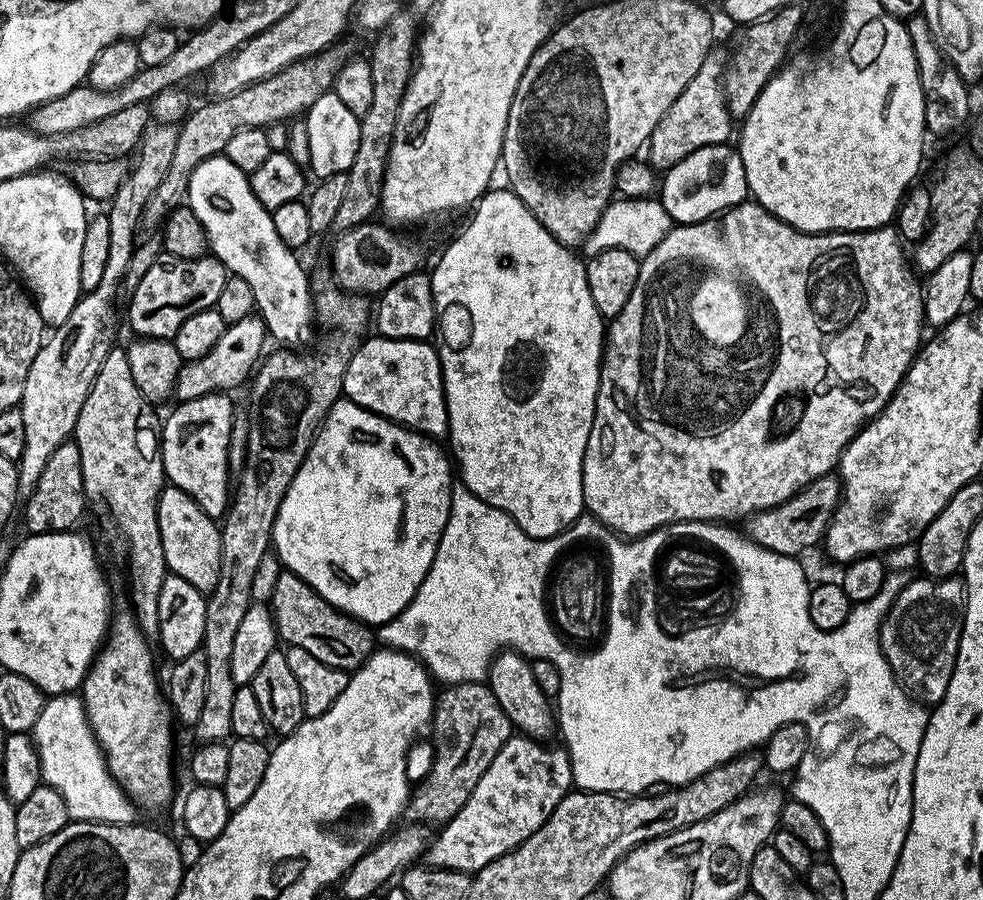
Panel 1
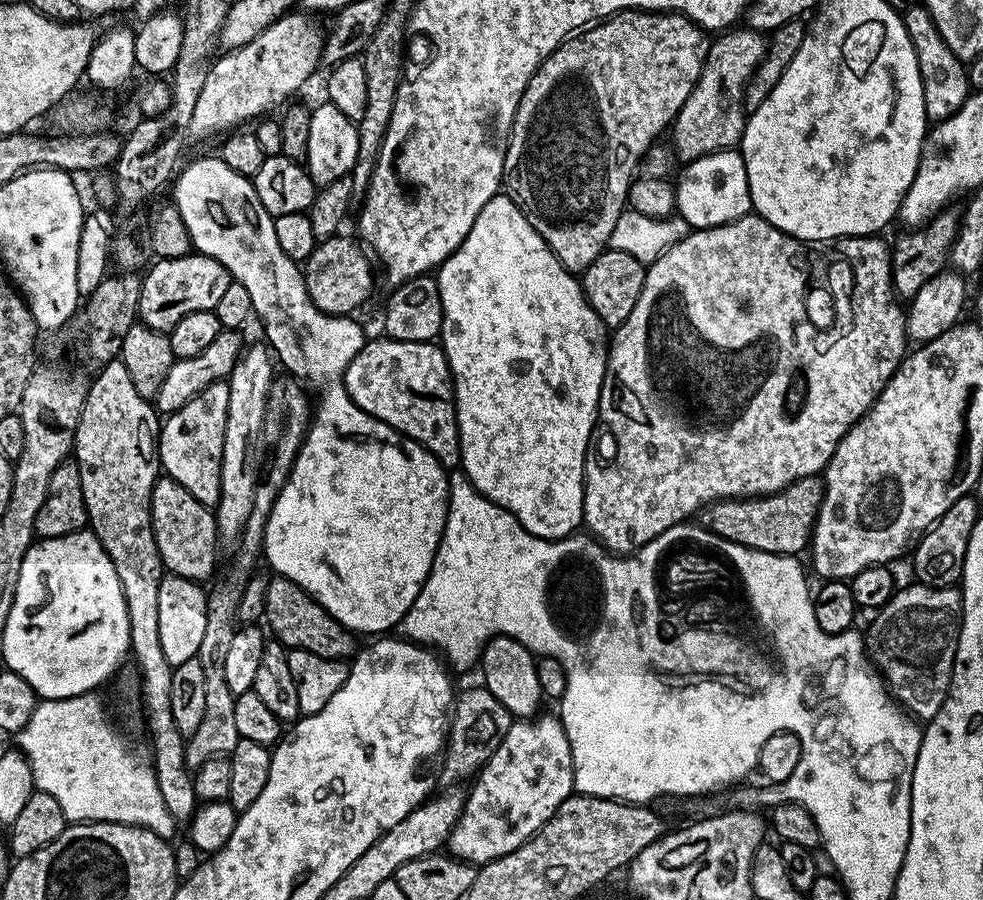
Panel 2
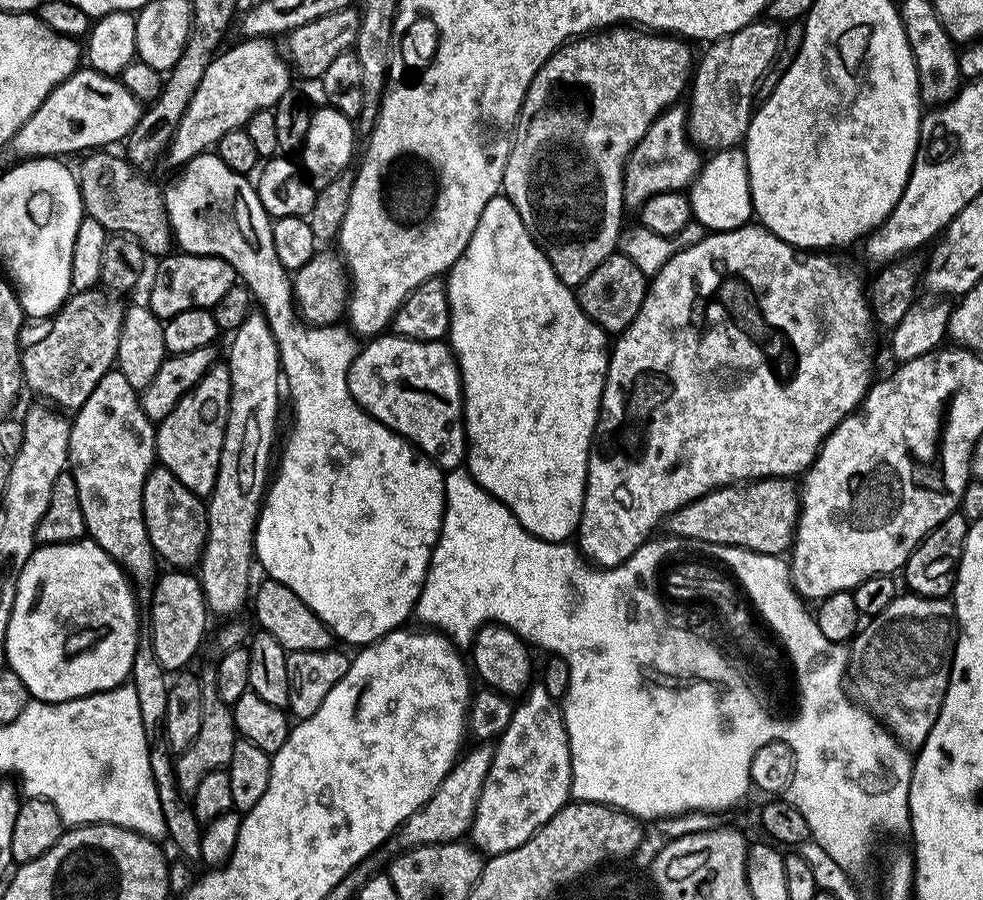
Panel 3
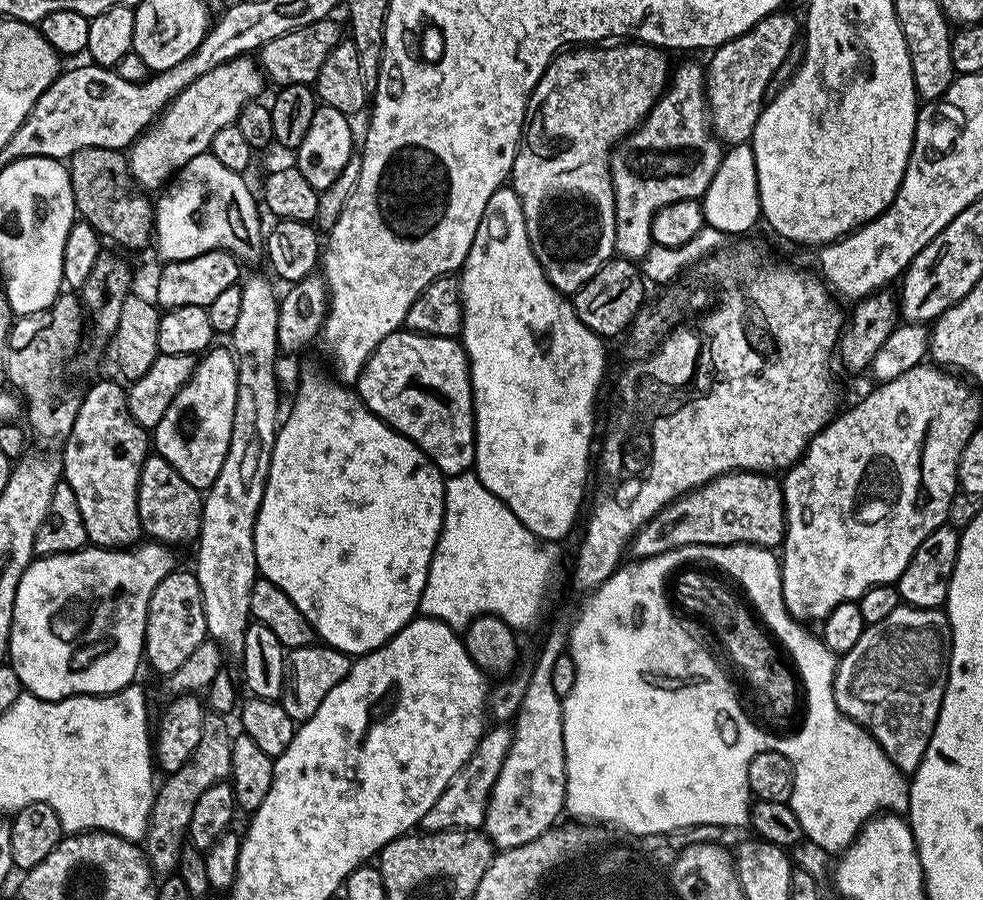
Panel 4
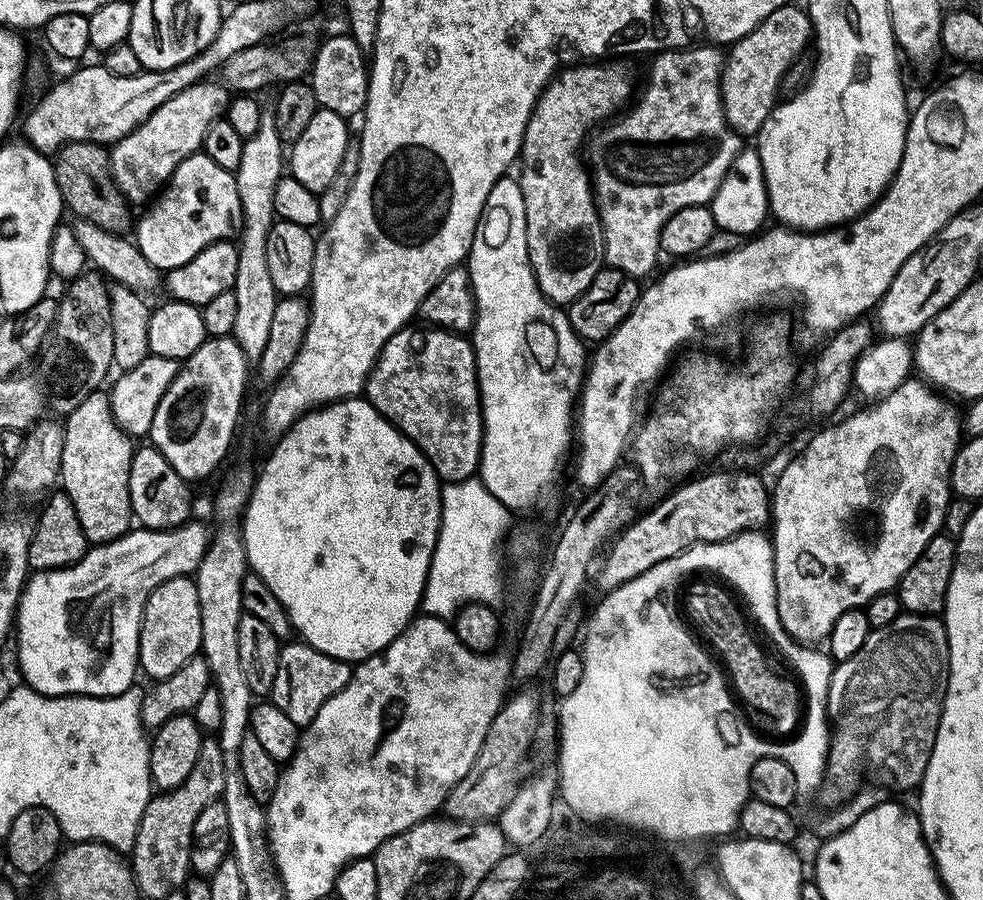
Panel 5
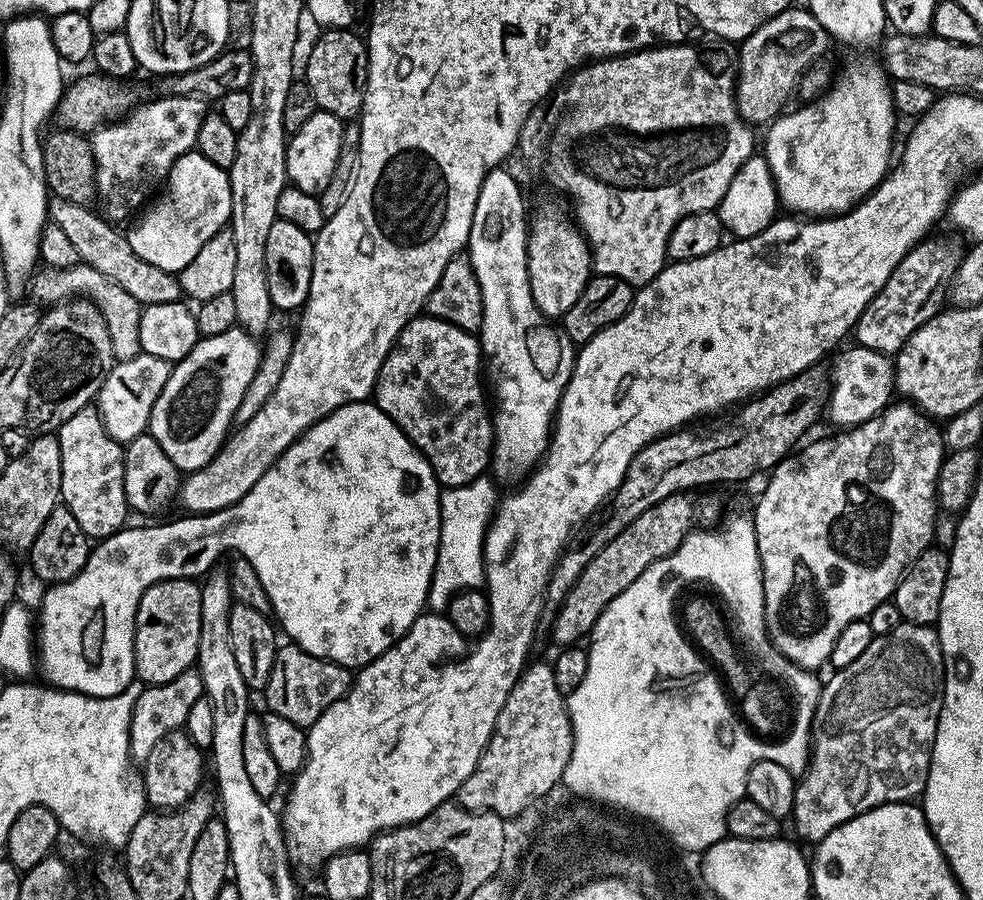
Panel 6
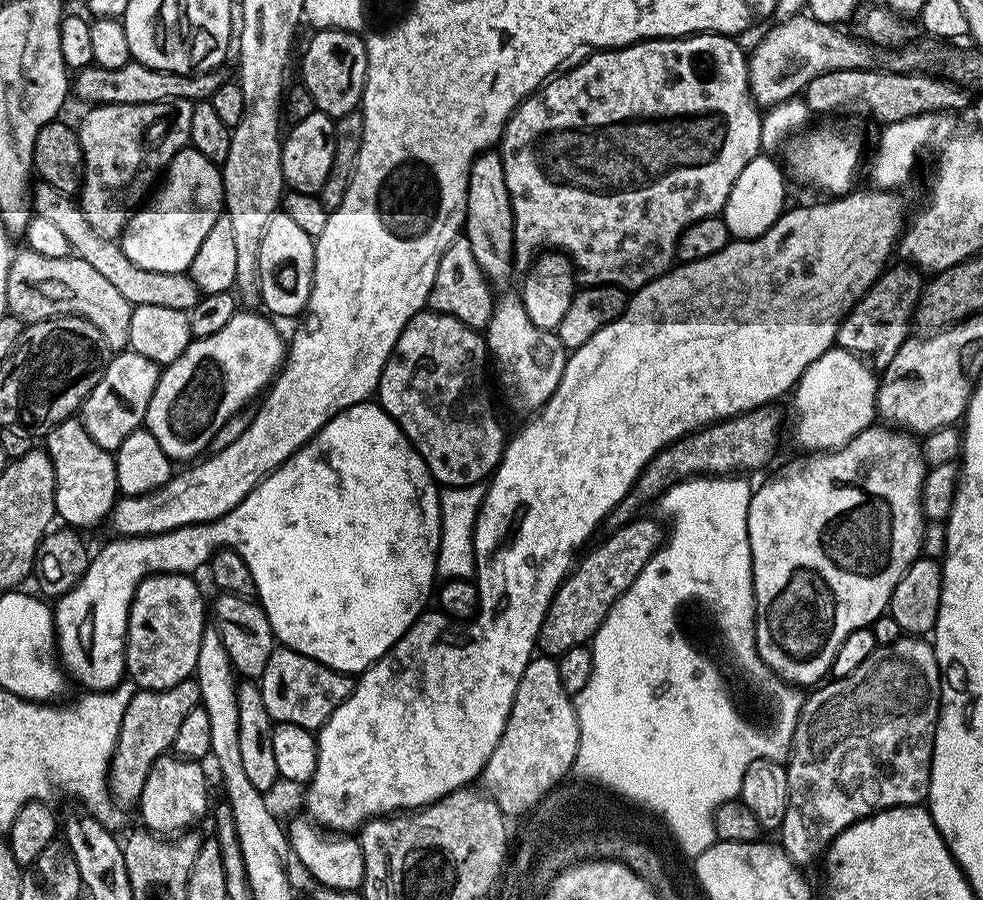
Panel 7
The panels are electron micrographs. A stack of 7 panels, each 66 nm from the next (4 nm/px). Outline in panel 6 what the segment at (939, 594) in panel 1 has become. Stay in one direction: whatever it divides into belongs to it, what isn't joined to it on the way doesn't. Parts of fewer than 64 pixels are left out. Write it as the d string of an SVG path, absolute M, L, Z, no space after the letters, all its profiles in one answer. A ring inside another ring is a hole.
M903 622L894 630L881 636L873 635L870 646L850 666L835 669L833 676L826 680L820 689L820 697L816 703L816 712L812 716L812 734L810 737L810 755L806 765L806 771L799 777L794 794L794 806L792 807L791 823L796 823L796 832L804 840L818 842L830 834L838 826L842 826L850 818L862 814L871 808L877 808L883 804L902 804L915 801L923 797L924 787L930 774L930 762L934 750L934 738L938 730L938 718L944 701L944 655L940 645L940 633L930 624L910 624Z

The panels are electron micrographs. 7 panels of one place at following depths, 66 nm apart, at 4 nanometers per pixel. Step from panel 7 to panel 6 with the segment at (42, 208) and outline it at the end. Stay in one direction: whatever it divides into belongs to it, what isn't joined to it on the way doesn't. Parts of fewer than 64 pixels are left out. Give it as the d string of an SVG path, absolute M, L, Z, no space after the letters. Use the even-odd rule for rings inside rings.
M52 198L48 202L48 219L67 234L83 263L98 270L98 274L106 274L110 282L118 282L118 286L122 286L122 290L126 290L126 294L131 294L141 306L180 300L182 293L179 275L162 270L162 266L146 262L146 258L138 258L138 254L130 250L127 235L123 231L119 232L116 229L119 227L109 223L99 211L96 213L91 212L92 210L87 204Z

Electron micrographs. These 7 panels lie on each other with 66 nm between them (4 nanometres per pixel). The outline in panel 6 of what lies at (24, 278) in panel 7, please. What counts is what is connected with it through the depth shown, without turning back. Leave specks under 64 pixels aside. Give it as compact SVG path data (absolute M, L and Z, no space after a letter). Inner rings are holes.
M81 262L69 268L41 267L30 281L30 296L40 306L61 304L75 297L92 300L100 308L102 318L105 319L115 359L129 360L141 352L138 326L142 322L143 307L131 294L126 294L126 290L122 290L118 282L110 282L106 274L98 274L98 270L94 270L89 264Z

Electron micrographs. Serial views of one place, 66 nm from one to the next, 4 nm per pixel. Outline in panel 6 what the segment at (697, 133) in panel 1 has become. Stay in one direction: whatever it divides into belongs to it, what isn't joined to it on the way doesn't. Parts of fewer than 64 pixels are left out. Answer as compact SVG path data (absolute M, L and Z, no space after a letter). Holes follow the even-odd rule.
M789 6L784 8L778 14L774 14L774 18L770 18L762 26L758 26L758 30L754 30L754 34L750 34L739 45L738 48L738 75L736 77L736 109L738 114L747 124L753 126L767 126L785 111L788 99L793 98L797 91L797 84L803 78L804 72L807 71L812 64L821 58L827 57L828 44L830 45L830 37L828 32L818 22L818 18L814 18L814 14L809 12L807 7Z

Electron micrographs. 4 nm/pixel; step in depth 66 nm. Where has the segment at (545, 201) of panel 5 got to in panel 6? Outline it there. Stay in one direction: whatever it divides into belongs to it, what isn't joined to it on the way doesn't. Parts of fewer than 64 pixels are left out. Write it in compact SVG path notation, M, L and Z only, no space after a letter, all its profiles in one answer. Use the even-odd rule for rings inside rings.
M544 204L537 210L536 217L531 217L528 226L528 277L530 278L530 294L534 298L534 306L538 306L538 310L540 310L544 316L549 318L563 318L566 314L566 310L570 310L570 306L574 306L574 302L578 302L578 294L582 294L582 290L594 275L592 250L588 247L588 241L584 239L584 234L574 223L573 217L569 215L567 211L565 212L566 213L564 213L556 204Z

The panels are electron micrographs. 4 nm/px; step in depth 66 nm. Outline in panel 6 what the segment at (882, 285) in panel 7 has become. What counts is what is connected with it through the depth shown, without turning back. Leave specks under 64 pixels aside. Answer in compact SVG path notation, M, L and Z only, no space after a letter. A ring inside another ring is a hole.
M925 238L894 266L886 286L874 294L874 298L862 310L854 329L855 343L861 348L875 352L895 354L901 346L927 322L929 318L941 311L946 293L952 283L954 274L964 258L965 249L960 248L956 240L932 240Z

